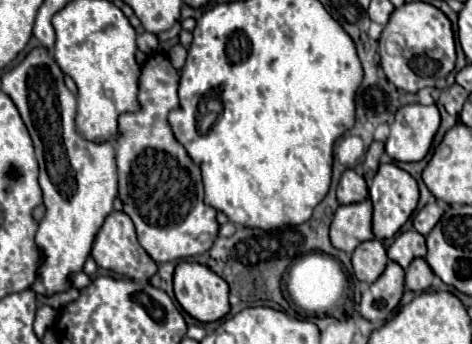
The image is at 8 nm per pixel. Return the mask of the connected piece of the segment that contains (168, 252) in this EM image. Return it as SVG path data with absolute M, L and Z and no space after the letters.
M154 53L142 67L138 81L140 109L118 117L116 161L118 191L124 213L134 221L138 243L156 261L176 261L206 253L218 237L218 211L204 203L204 185L198 165L174 137L168 113L178 107L180 75L168 57Z

